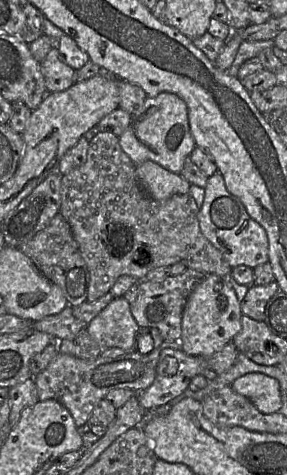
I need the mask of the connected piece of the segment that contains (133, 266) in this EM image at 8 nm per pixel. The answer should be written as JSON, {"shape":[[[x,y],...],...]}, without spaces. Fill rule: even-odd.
{"shape":[[[98,132],[89,140],[85,163],[62,175],[60,197],[59,213],[69,224],[89,271],[88,303],[109,292],[122,275],[141,281],[150,270],[175,263],[230,277],[232,267],[200,230],[199,209],[190,193],[165,200],[149,197],[136,177],[136,165],[111,132]]]}

